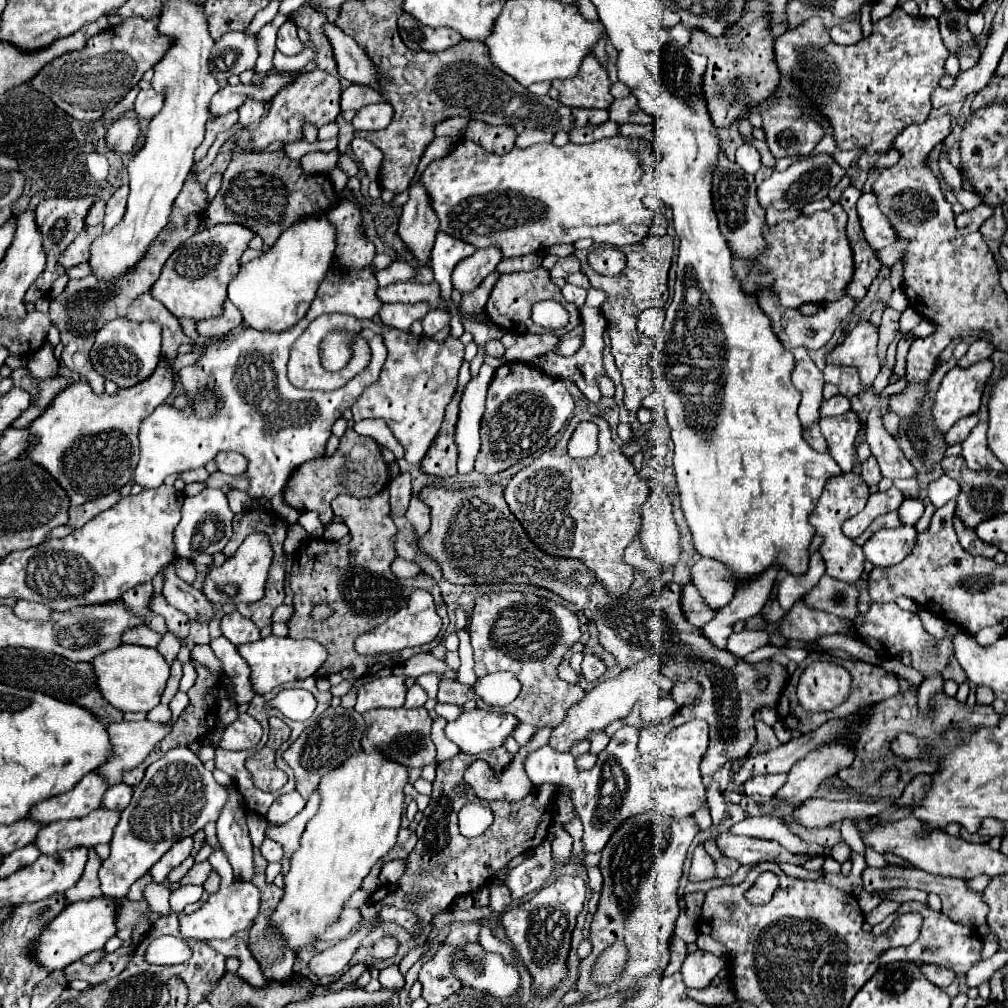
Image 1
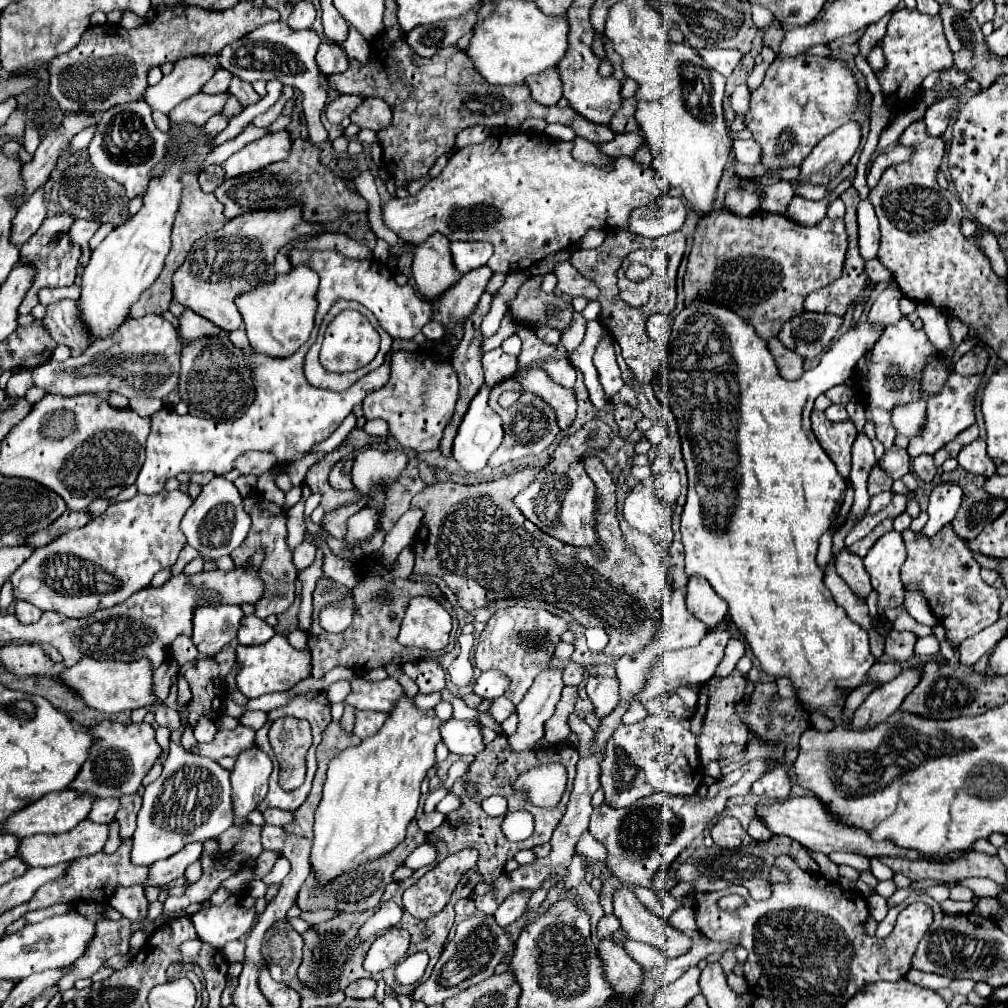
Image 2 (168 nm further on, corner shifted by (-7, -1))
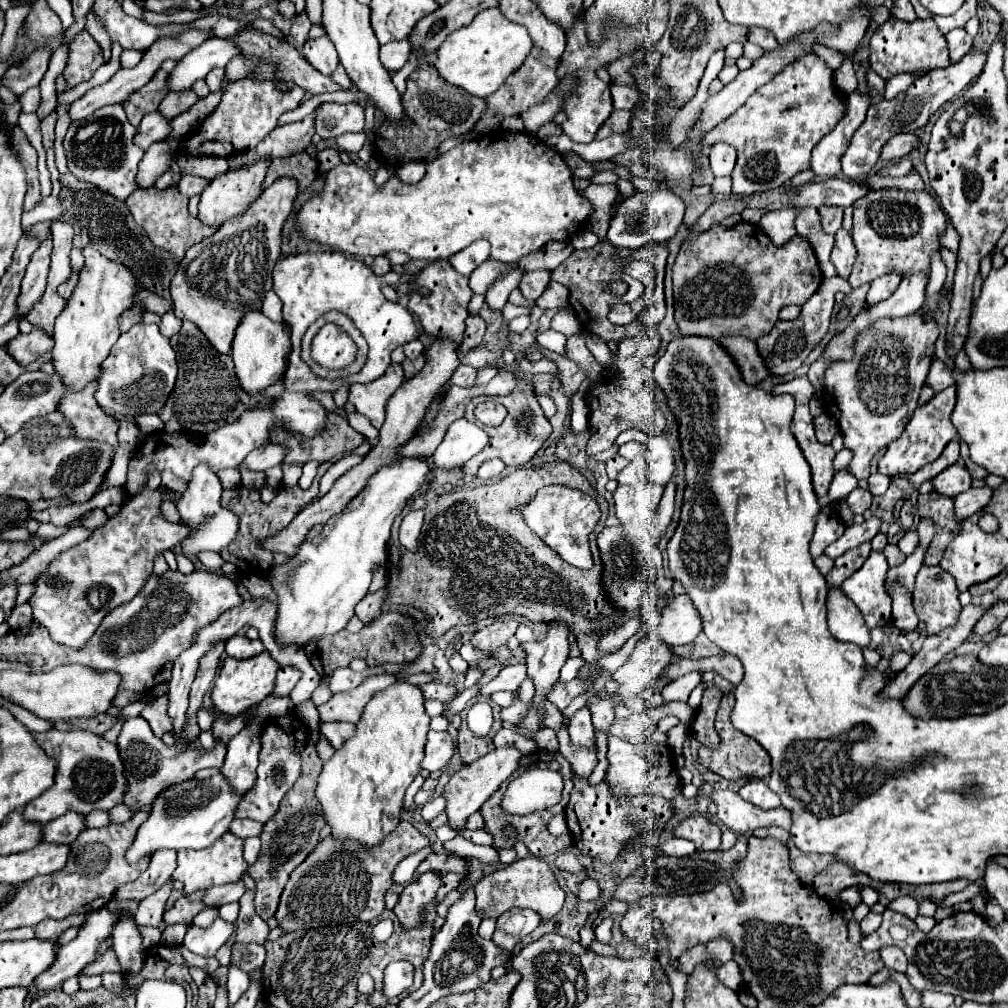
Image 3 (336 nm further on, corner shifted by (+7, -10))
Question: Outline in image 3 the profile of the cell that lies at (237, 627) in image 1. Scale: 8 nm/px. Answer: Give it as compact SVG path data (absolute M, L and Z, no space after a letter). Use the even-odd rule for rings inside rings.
M234 635L232 639L226 641L226 653L234 659L248 659L262 651L264 651L264 645L260 643L260 639L248 639L248 637Z

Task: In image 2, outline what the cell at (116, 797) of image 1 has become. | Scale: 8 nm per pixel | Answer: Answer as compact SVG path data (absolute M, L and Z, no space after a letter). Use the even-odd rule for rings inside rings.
M104 798L104 800L94 800L92 810L88 814L88 820L94 824L108 824L118 810L118 798Z

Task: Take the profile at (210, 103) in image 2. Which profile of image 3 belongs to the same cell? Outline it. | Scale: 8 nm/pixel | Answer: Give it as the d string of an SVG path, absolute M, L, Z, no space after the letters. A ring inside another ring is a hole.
M152 111L144 115L134 137L134 143L140 145L142 149L148 149L148 145L152 145L154 141L164 141L170 135L170 131L172 131L170 119L166 119L160 111Z

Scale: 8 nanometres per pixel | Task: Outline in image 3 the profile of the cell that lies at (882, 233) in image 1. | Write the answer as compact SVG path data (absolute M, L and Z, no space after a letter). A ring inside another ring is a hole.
M846 229L836 231L836 245L832 249L832 263L836 265L838 275L848 279L854 261L856 261L856 247L852 243L852 233Z

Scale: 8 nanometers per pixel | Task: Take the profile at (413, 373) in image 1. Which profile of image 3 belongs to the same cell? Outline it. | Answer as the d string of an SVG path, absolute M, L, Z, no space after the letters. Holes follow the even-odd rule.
M392 363L382 377L368 385L354 385L350 387L348 401L356 407L360 415L364 415L376 429L384 423L384 409L390 395L404 383L402 365Z

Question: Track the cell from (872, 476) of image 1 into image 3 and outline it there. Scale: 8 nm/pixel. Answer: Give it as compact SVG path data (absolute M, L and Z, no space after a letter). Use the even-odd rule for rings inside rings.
M856 487L848 497L846 497L852 513L864 513L872 505L872 493L868 489Z

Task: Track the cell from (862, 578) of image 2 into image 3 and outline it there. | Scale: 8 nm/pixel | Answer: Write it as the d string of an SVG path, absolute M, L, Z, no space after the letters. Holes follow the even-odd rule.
M840 587L828 589L828 625L832 635L840 641L850 641L860 647L868 647L870 643L870 629L864 617Z

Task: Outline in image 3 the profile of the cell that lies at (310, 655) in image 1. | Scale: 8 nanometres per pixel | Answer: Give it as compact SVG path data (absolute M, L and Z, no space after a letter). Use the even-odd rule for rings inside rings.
M262 651L260 655L242 661L226 657L220 667L220 673L214 679L214 689L212 689L212 701L216 711L238 715L240 711L246 711L252 705L260 703L264 697L268 697L274 691L278 669L280 663L276 663L268 651Z

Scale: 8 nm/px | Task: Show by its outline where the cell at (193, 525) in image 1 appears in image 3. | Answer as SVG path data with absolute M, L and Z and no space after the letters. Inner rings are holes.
M198 465L194 469L192 481L188 483L188 489L182 493L182 497L176 503L180 511L180 521L190 529L190 535L180 543L180 549L192 561L198 559L198 553L202 551L220 553L236 537L238 517L220 505L220 497L222 497L222 485L218 477L206 465Z

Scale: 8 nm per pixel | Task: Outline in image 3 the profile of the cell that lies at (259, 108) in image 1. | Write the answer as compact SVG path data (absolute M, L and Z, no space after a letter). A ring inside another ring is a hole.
M212 69L206 75L206 83L208 83L210 91L220 91L222 89L222 79L224 79L224 69Z

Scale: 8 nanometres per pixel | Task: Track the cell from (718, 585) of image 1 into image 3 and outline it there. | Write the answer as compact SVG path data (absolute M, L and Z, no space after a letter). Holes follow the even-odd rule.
M674 595L662 609L660 623L652 625L648 633L668 645L692 643L702 633L700 613L692 607L692 599L688 595Z

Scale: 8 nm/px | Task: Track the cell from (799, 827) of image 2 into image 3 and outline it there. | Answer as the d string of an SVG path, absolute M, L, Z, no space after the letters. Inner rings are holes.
M716 791L714 795L710 795L710 799L718 807L720 821L738 835L750 835L758 827L772 827L772 825L790 831L792 815L788 813L786 807L764 811L744 801L738 793L732 791Z

